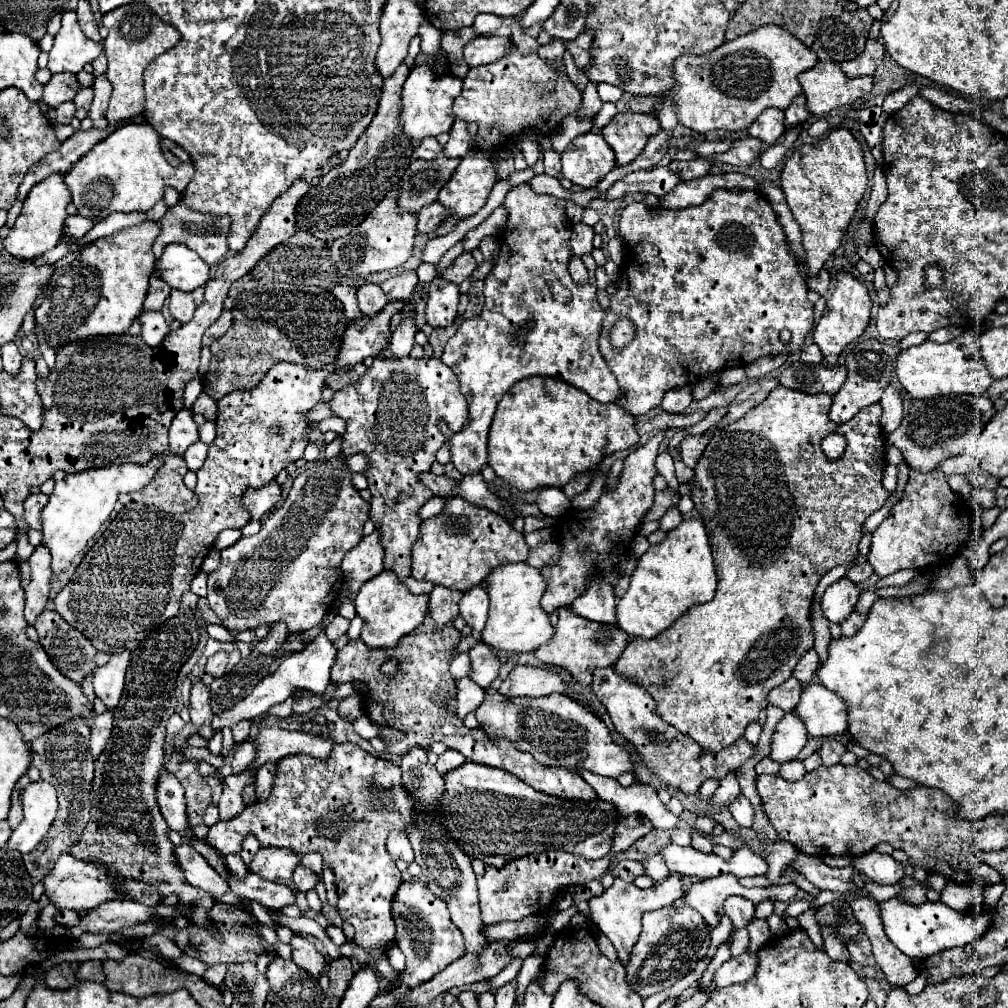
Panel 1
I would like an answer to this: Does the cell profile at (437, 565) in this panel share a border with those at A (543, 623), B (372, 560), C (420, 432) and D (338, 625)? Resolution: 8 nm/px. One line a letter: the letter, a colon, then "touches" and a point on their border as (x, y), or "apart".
A: touches (501, 565)
B: apart
C: touches (412, 561)
D: apart

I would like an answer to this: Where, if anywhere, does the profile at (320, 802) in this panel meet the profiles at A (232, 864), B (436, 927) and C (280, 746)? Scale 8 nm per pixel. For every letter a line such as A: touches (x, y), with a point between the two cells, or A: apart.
A: touches (230, 853)
B: touches (391, 913)
C: touches (308, 754)

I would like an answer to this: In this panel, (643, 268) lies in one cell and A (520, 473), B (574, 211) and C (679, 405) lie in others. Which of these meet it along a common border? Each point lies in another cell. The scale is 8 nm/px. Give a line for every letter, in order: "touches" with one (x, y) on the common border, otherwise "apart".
A: touches (625, 410)
B: apart
C: touches (672, 389)

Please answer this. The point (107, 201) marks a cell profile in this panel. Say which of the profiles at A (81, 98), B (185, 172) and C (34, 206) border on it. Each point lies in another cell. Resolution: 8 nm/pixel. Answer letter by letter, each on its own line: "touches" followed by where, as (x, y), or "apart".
A: apart
B: touches (169, 176)
C: touches (67, 188)

